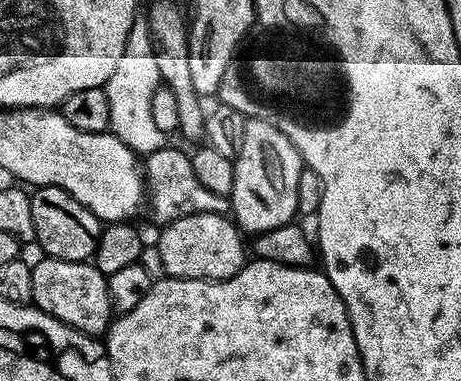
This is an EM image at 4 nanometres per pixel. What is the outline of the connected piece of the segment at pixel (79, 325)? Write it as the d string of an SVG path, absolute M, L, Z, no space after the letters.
M47 255L41 258L40 262L32 265L34 279L32 305L58 318L62 323L82 331L88 337L103 338L114 320L108 278L105 273L98 271L95 264L88 261L67 261Z

